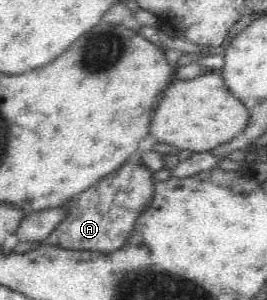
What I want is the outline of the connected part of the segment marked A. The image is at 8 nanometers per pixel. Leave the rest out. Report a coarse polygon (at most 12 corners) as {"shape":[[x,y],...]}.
{"shape":[[134,159],[64,205],[47,239],[110,253],[154,193]]}

